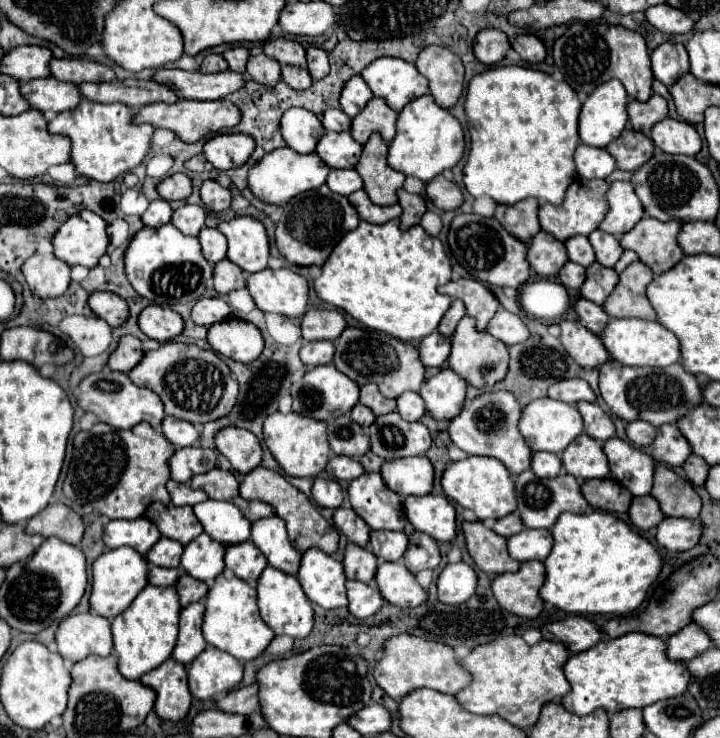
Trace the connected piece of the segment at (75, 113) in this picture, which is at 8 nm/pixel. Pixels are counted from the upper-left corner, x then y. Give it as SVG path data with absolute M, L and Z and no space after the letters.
M82 99L72 111L56 115L48 123L50 133L68 135L72 139L72 163L78 173L96 181L114 181L118 175L138 167L150 153L154 127L148 123L134 123L134 111L122 103L104 105Z

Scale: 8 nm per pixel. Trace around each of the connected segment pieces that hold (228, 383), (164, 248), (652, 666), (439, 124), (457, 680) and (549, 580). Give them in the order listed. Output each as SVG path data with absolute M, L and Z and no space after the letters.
M176 341L162 343L154 351L146 351L128 377L134 385L154 391L162 399L166 415L194 425L204 425L228 415L238 397L238 383L230 377L230 369L218 353Z
M172 223L158 229L140 229L132 237L124 255L124 271L136 293L156 305L168 307L198 301L212 279L212 269L214 265L208 263L200 253L198 237L182 235Z
M626 633L616 639L602 639L592 649L570 655L564 665L564 673L572 685L572 691L562 699L562 705L576 715L588 715L598 707L608 713L626 707L642 709L650 703L686 693L690 683L686 663L666 659L664 639L646 633Z
M422 95L410 101L398 115L396 137L388 147L388 165L404 175L430 181L438 173L452 169L464 153L464 131L460 121L446 109L438 107L432 95Z
M396 635L386 641L384 657L382 661L376 663L374 677L378 685L396 701L400 701L410 691L422 689L422 687L430 687L440 693L456 695L458 691L466 689L472 683L472 675L454 657L454 649L450 649L444 643L426 641L414 635Z
M592 511L582 515L562 513L558 517L558 523L552 527L552 537L554 537L554 545L544 561L546 579L538 593L546 603L552 603L554 607L570 615L590 615L590 613L626 615L640 607L648 587L654 583L654 579L660 573L662 557L654 549L654 545L650 545L644 537L632 531L630 525L626 525L624 521L620 521L610 513L604 511Z

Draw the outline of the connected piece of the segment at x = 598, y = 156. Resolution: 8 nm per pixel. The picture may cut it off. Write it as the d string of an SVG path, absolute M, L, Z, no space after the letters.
M578 145L574 153L574 163L578 175L584 179L606 179L616 167L616 161L608 155L606 149L590 145Z

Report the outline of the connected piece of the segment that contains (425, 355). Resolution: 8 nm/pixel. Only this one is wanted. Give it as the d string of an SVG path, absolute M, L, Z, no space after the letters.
M438 331L426 335L420 341L420 359L424 367L440 367L450 353L450 339L440 335Z

